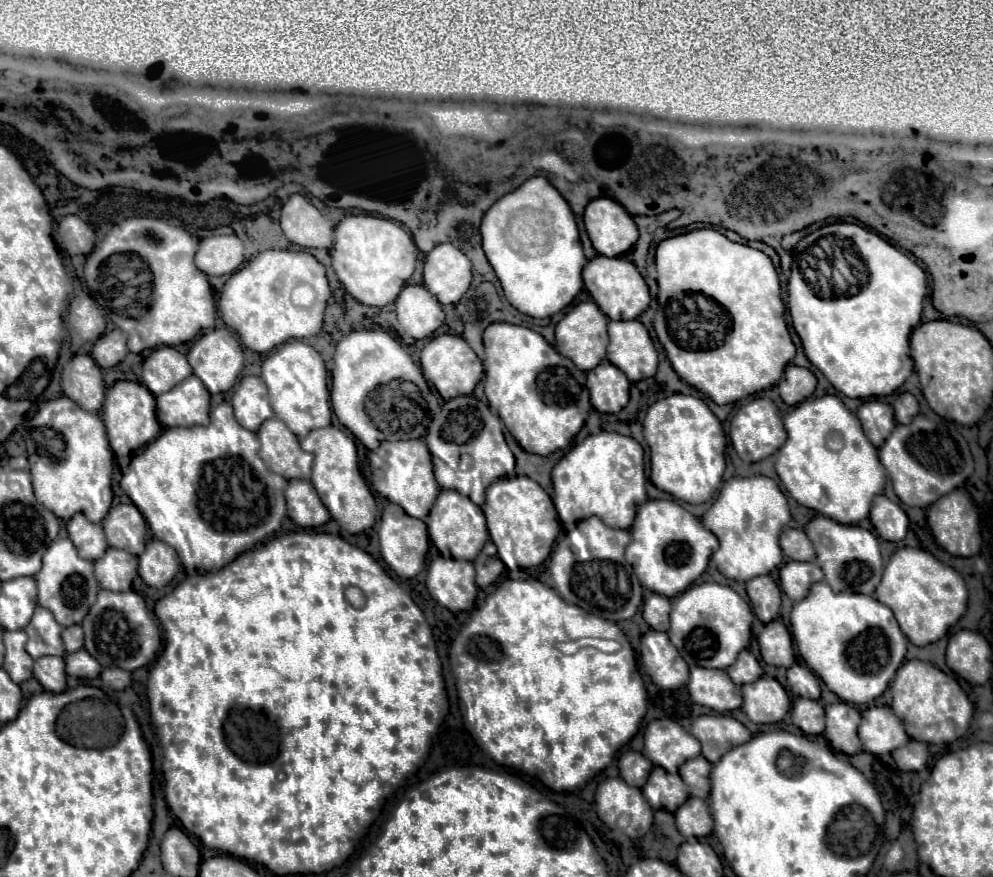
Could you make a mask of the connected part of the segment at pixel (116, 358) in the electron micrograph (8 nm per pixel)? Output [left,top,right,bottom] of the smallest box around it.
[92,328,128,368]

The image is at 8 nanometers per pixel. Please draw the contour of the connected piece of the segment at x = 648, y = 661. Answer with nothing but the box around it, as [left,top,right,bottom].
[640,630,688,690]

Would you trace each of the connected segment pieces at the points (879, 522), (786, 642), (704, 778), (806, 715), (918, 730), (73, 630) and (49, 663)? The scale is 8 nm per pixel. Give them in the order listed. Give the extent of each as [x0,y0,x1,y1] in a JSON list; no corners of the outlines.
[[870,494,908,542],[758,620,794,668],[680,756,712,800],[792,698,824,736],[890,660,974,744],[62,626,84,654],[34,656,66,692]]

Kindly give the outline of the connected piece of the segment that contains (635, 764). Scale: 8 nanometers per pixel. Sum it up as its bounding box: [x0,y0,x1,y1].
[618,750,652,788]

